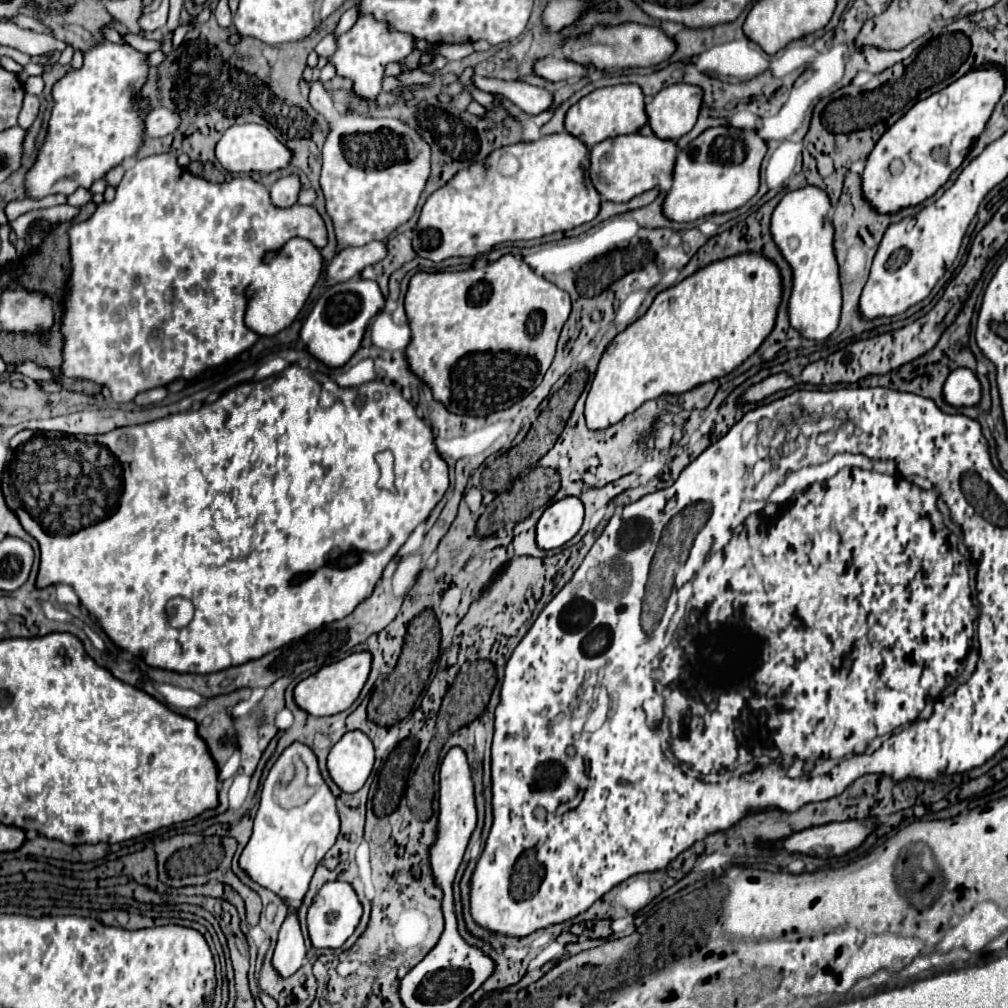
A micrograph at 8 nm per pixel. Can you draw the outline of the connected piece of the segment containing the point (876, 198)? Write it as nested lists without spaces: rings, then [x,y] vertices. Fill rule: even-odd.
[[[987,63],[987,65],[981,65],[981,67],[965,73],[961,79],[957,79],[955,83],[947,85],[945,89],[933,93],[931,97],[917,101],[893,127],[887,129],[887,133],[877,141],[875,149],[871,151],[867,165],[865,165],[865,173],[863,173],[865,199],[879,213],[897,213],[903,207],[919,205],[921,201],[929,199],[939,187],[943,187],[947,183],[947,179],[951,177],[951,173],[965,161],[975,139],[983,133],[985,123],[989,121],[989,117],[997,105],[995,93],[997,93],[997,97],[1001,97],[1005,91],[1005,81],[1007,81],[1005,77],[1007,75],[999,65]],[[895,159],[901,159],[903,167],[891,169],[891,163]]]

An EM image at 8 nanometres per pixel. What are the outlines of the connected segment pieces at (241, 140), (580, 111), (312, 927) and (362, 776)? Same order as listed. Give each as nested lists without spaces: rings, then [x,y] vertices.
[[[245,123],[245,125],[233,125],[229,127],[219,143],[215,145],[215,157],[223,165],[223,169],[231,173],[271,173],[275,169],[283,169],[289,163],[289,149],[275,139],[275,135],[257,123]]]
[[[631,83],[595,89],[589,95],[585,95],[583,99],[579,99],[575,105],[571,105],[567,115],[565,115],[567,133],[577,137],[587,147],[591,147],[593,143],[599,143],[601,139],[635,133],[645,123],[647,123],[647,119],[645,119],[645,95],[643,95],[641,87],[631,85]]]
[[[343,881],[325,883],[317,891],[315,901],[307,913],[307,927],[309,927],[311,945],[315,949],[337,949],[337,947],[341,947],[353,935],[355,927],[359,925],[361,913],[363,913],[363,907],[361,907],[361,903],[359,903],[359,899],[357,899],[357,895],[349,883],[343,883]]]
[[[349,731],[331,747],[327,769],[345,793],[355,793],[367,781],[373,761],[375,753],[369,737],[363,731]]]

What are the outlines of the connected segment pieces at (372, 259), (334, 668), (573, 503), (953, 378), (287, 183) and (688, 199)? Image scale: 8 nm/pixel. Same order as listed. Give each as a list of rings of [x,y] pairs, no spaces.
[[[371,241],[361,247],[345,247],[341,249],[325,271],[323,287],[331,287],[335,283],[349,281],[357,273],[361,273],[367,265],[381,261],[387,255],[387,245],[383,241]]]
[[[369,651],[351,653],[349,657],[345,657],[337,663],[331,663],[331,665],[319,669],[315,675],[309,675],[307,679],[303,679],[295,687],[295,701],[303,711],[307,711],[309,715],[315,715],[315,717],[341,713],[345,709],[349,709],[353,705],[353,701],[359,697],[367,677],[369,677],[369,671],[371,671],[371,653]]]
[[[565,497],[545,509],[537,523],[537,545],[555,549],[577,535],[583,523],[583,503],[577,497]]]
[[[957,369],[945,381],[943,395],[953,407],[973,407],[981,401],[981,383],[971,369]]]
[[[285,175],[281,179],[277,179],[271,187],[271,199],[273,199],[273,205],[277,207],[291,207],[293,203],[297,203],[297,197],[299,197],[299,191],[301,191],[301,179],[299,175]]]
[[[713,127],[693,139],[677,153],[673,185],[663,201],[663,215],[669,221],[689,223],[713,213],[727,213],[743,207],[759,189],[759,167],[767,145],[755,131]]]

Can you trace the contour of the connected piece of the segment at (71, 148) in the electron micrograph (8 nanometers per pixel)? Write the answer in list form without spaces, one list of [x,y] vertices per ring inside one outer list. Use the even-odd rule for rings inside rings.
[[[103,41],[85,53],[85,63],[79,71],[71,69],[59,83],[53,87],[53,113],[49,121],[47,141],[33,165],[33,169],[25,177],[27,195],[33,199],[41,199],[45,195],[71,195],[77,187],[89,189],[93,181],[103,179],[109,169],[119,165],[125,157],[135,157],[137,149],[143,145],[143,109],[145,101],[135,101],[133,91],[139,91],[147,77],[147,61],[145,55],[135,51],[131,45],[115,45],[111,41]]]

